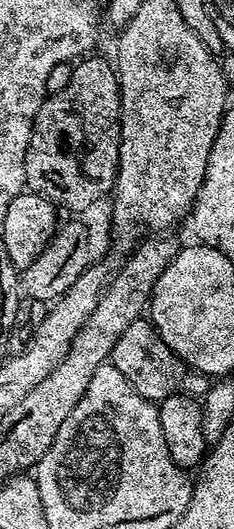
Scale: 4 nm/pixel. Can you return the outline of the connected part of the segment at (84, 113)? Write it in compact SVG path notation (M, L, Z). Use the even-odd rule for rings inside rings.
M89 55L84 59L78 60L73 65L71 71L71 83L67 83L67 87L63 87L63 91L55 91L48 94L45 102L39 107L39 111L33 116L33 126L31 127L31 139L29 146L25 152L25 167L24 177L26 188L32 192L37 193L41 197L47 198L53 204L60 208L67 208L80 213L85 207L90 206L99 198L107 197L114 188L117 178L117 164L119 163L119 143L121 142L121 88L117 82L117 70L112 64L109 65L103 58L98 55Z

